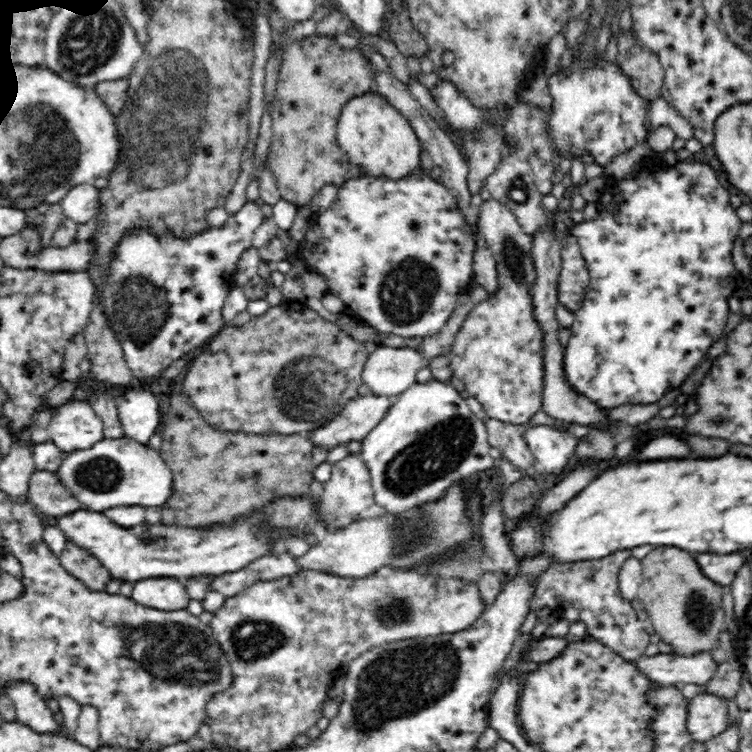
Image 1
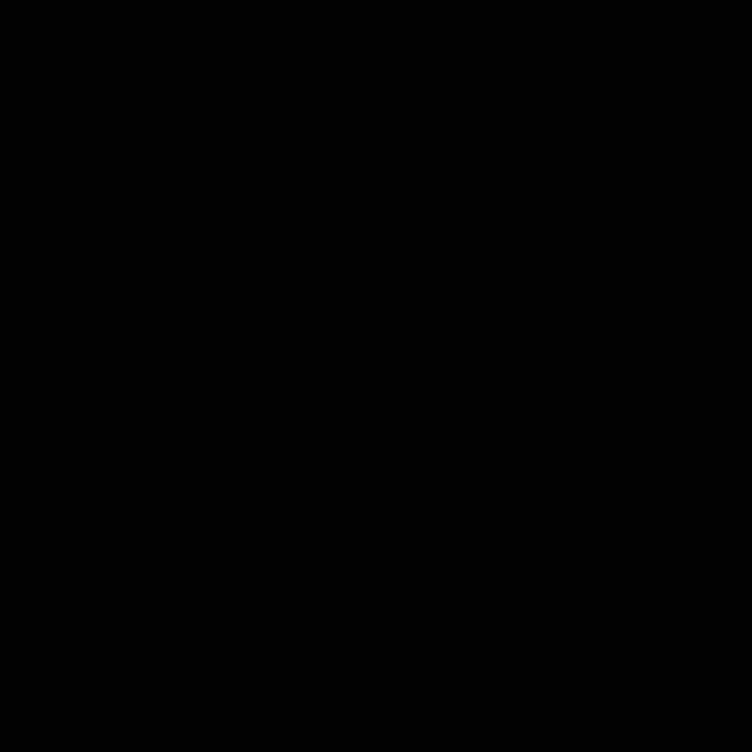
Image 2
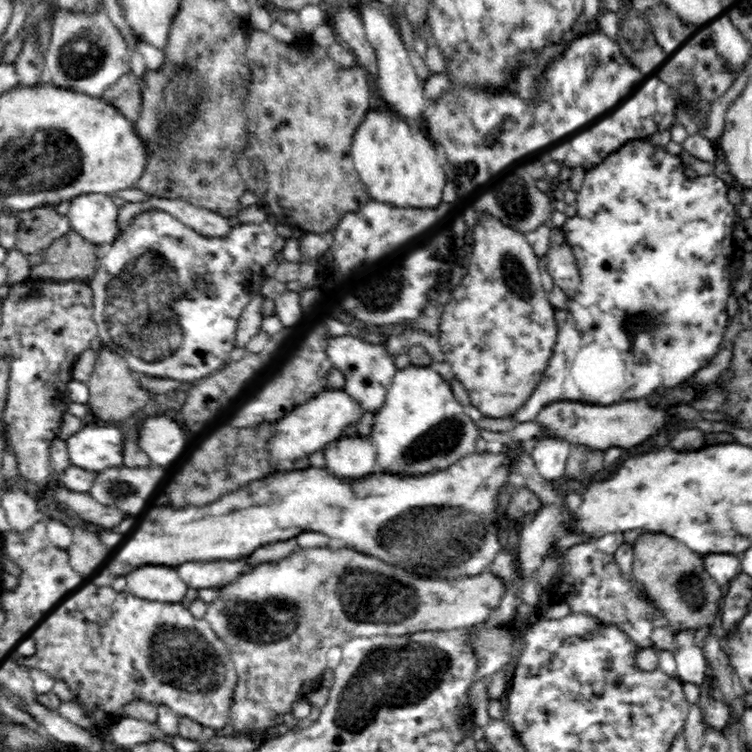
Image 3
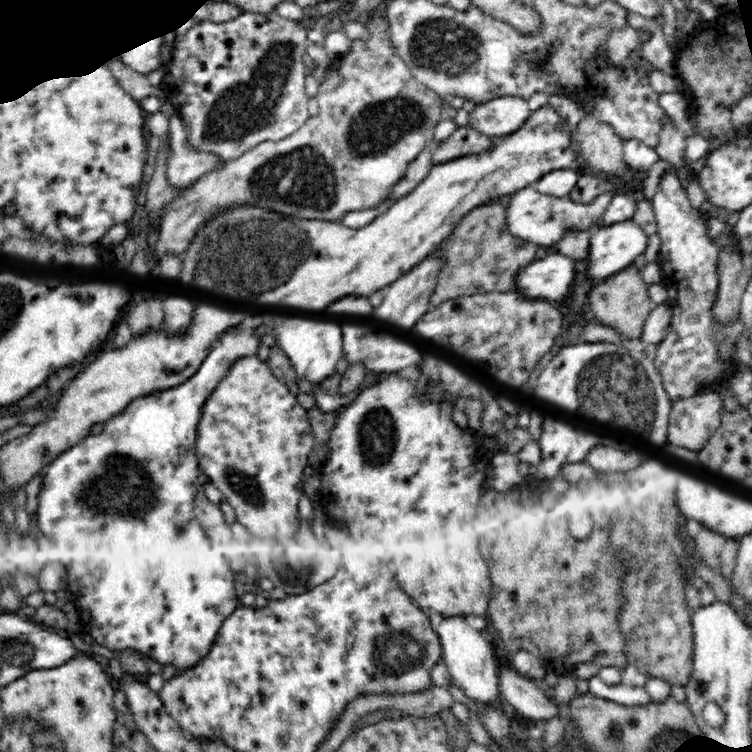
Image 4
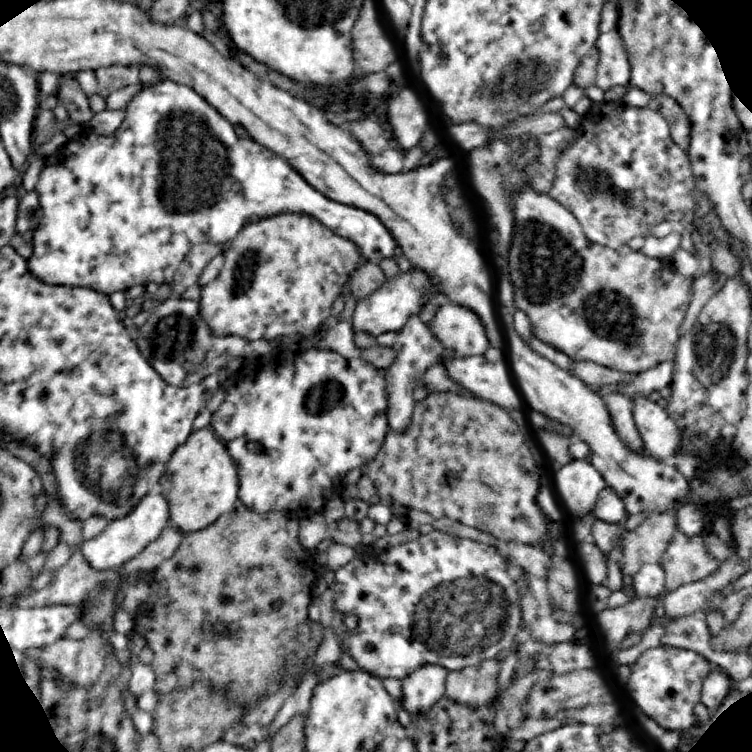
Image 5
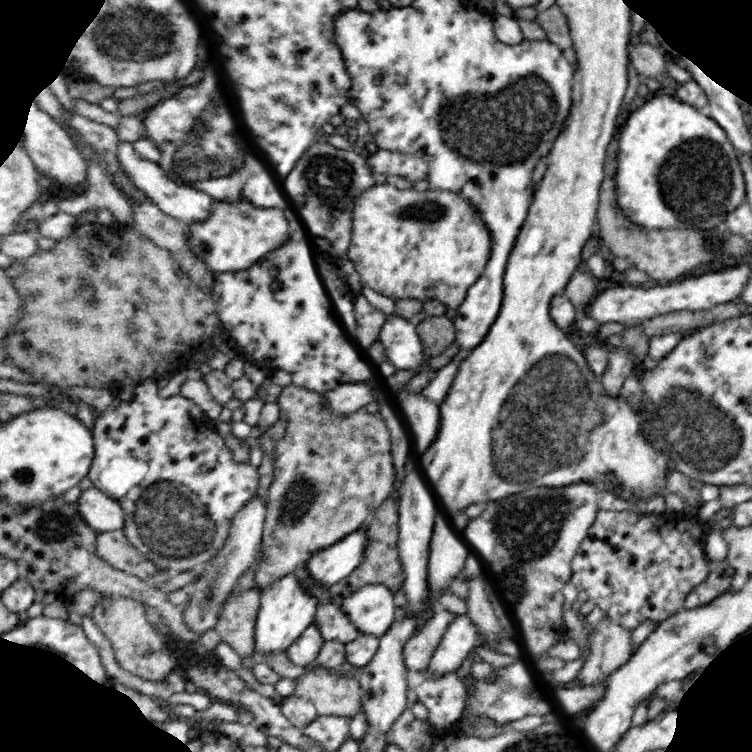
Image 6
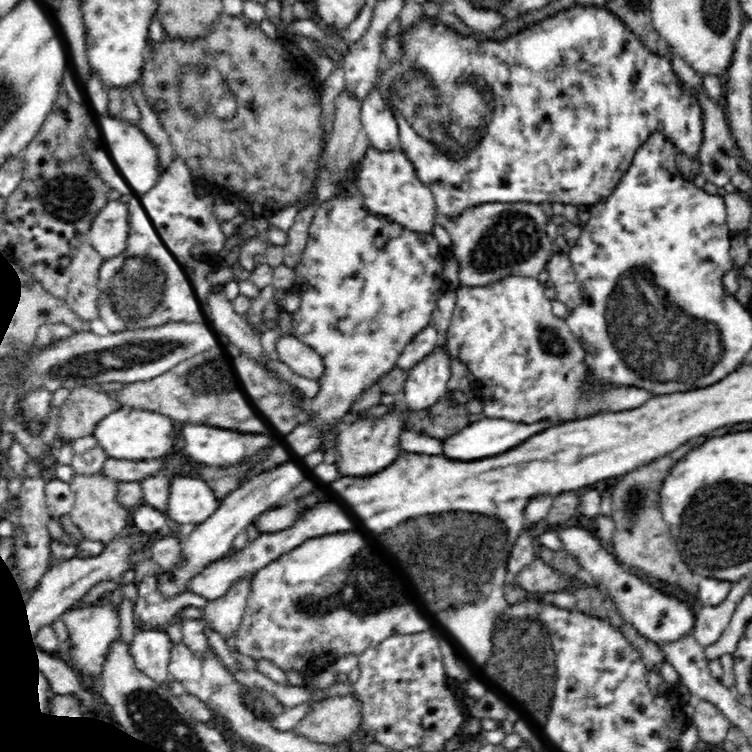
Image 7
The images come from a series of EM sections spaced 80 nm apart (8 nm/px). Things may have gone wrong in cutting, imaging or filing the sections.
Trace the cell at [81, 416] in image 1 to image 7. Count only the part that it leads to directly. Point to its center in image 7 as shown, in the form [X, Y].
[129, 434]

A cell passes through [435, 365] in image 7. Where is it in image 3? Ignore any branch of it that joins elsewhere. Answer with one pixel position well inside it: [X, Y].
[425, 428]

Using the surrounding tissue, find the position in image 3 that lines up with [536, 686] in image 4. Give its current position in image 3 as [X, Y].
[337, 33]

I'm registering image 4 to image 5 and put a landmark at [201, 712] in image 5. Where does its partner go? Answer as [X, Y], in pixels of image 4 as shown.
[659, 631]

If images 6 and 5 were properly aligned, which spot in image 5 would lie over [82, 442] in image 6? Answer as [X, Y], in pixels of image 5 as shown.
[352, 675]

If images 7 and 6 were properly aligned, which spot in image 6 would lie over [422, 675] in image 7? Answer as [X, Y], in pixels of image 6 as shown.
[626, 543]

